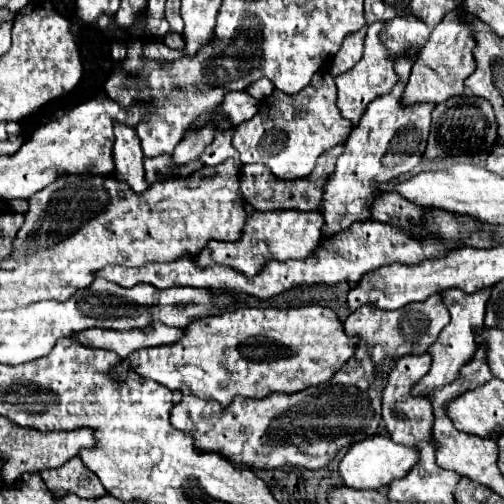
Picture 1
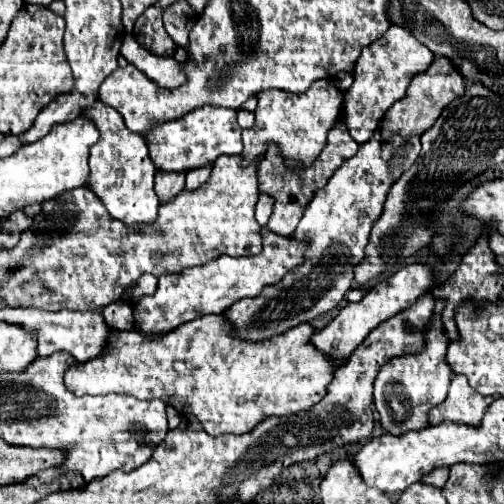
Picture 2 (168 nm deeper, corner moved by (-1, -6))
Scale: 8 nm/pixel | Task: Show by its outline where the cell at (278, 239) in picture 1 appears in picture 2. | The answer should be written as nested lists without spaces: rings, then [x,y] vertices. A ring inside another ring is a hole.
[[[262,228],[262,238],[264,250],[258,256],[248,258],[222,256],[216,258],[214,262],[208,262],[206,266],[182,270],[182,274],[162,274],[158,278],[158,290],[152,296],[140,298],[134,304],[134,328],[148,334],[162,334],[204,314],[222,314],[234,302],[258,296],[264,286],[278,282],[278,278],[284,278],[284,274],[290,272],[294,266],[302,264],[306,250],[304,242],[282,238],[270,232],[268,228]]]

